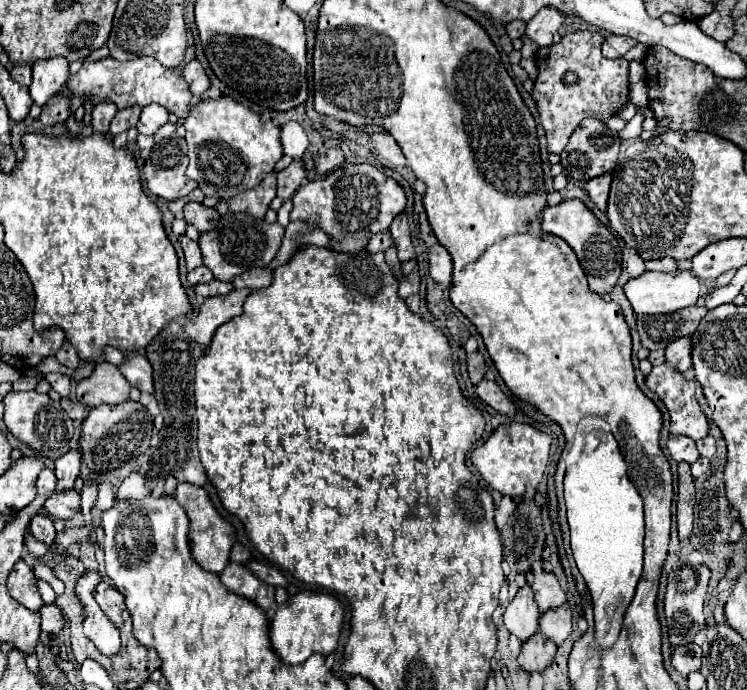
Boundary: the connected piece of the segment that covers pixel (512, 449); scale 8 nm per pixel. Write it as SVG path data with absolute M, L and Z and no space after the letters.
M518 422L502 424L492 432L492 436L484 444L480 444L472 452L470 462L478 468L484 482L492 490L510 498L522 498L528 486L536 488L540 484L544 470L548 466L550 444L552 438L530 424L518 424Z

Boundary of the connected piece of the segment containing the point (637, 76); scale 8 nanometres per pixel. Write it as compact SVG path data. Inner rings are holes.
M640 60L630 62L630 74L628 74L628 80L630 80L630 84L644 80L644 64L642 64Z

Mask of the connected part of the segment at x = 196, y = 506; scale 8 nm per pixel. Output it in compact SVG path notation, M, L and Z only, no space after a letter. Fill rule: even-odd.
M178 484L176 486L176 492L174 492L174 498L178 500L178 504L186 510L188 514L188 520L190 520L190 532L188 532L188 542L190 542L190 552L192 552L192 558L194 562L208 570L208 572L214 572L214 574L220 574L224 570L224 566L228 564L228 554L230 554L230 548L232 544L236 542L236 534L234 534L234 528L230 522L226 522L218 512L216 508L212 506L210 498L206 502L206 490L200 488L200 486L192 486L192 484Z

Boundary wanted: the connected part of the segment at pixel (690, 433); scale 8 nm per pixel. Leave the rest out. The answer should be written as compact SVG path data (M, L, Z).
M660 364L646 376L646 386L656 392L668 408L672 418L670 434L684 434L692 440L708 436L708 420L696 402L694 382L684 380L684 376L668 368L668 364Z

